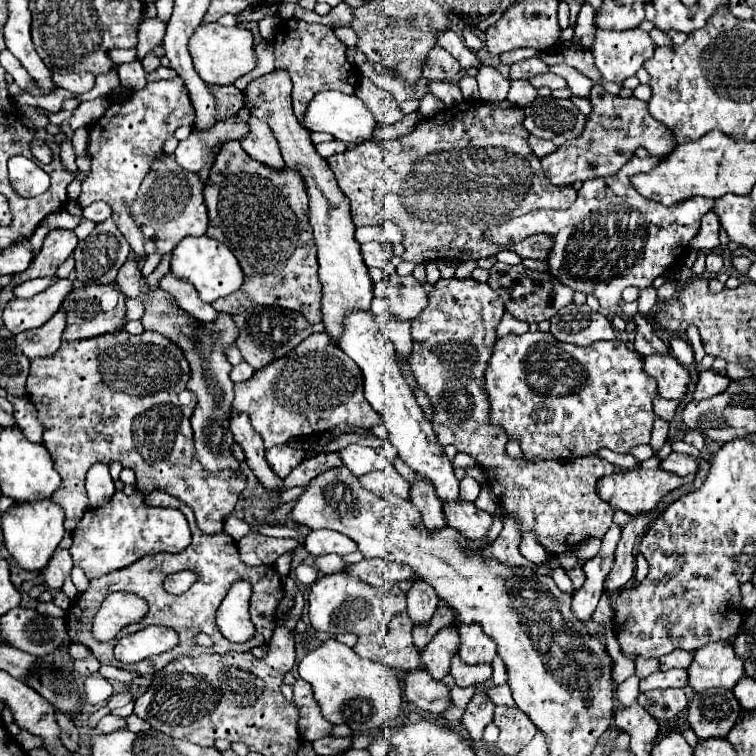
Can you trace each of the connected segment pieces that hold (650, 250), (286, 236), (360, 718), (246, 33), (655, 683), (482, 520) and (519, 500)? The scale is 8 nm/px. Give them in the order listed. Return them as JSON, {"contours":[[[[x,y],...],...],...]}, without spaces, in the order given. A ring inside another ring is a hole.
{"contours":[[[[654,156],[632,158],[614,176],[586,180],[582,184],[582,188],[578,190],[578,198],[576,198],[574,206],[570,206],[568,210],[532,210],[524,216],[512,218],[506,224],[486,228],[484,238],[490,242],[498,242],[498,244],[512,244],[512,242],[520,242],[520,240],[528,238],[530,234],[540,234],[540,232],[550,234],[554,238],[554,246],[550,248],[550,254],[548,254],[550,276],[558,278],[558,282],[562,282],[564,286],[570,286],[576,292],[596,296],[600,306],[604,310],[610,310],[622,300],[624,288],[628,288],[628,286],[636,286],[640,290],[648,288],[648,286],[652,286],[652,282],[658,276],[662,276],[670,268],[674,268],[680,262],[680,256],[684,256],[684,252],[688,250],[690,240],[698,234],[700,218],[706,212],[710,212],[714,206],[714,200],[698,198],[698,196],[688,198],[686,202],[680,202],[678,206],[662,206],[654,200],[640,196],[636,192],[636,188],[632,186],[630,178],[634,174],[650,172],[654,166],[658,166],[658,160],[660,158],[654,158]]],[[[238,142],[222,146],[204,188],[210,214],[208,236],[224,242],[244,270],[244,284],[230,296],[214,300],[218,312],[240,314],[254,304],[302,312],[310,324],[322,322],[318,260],[308,222],[308,196],[302,178],[290,170],[272,170],[254,162]]],[[[328,640],[306,652],[298,662],[298,674],[312,686],[314,698],[322,708],[322,716],[332,724],[350,726],[354,734],[384,728],[400,716],[402,688],[398,672],[382,662],[360,658],[352,648],[336,640]]],[[[218,22],[200,24],[198,30],[192,34],[188,48],[194,60],[194,68],[206,84],[228,86],[256,68],[256,54],[252,50],[252,32],[244,26],[226,28],[220,26]]],[[[674,668],[674,670],[658,670],[650,674],[648,678],[640,680],[640,692],[654,690],[654,688],[684,688],[688,684],[688,672],[684,668]]],[[[466,500],[450,502],[450,506],[442,506],[442,510],[446,514],[446,522],[456,530],[460,530],[470,540],[484,538],[492,524],[492,514],[478,510],[474,502]]],[[[440,278],[434,284],[434,290],[428,294],[428,306],[412,322],[412,356],[410,366],[418,380],[418,386],[430,398],[434,408],[434,432],[438,434],[438,442],[442,446],[452,444],[458,452],[470,454],[478,466],[486,468],[488,482],[502,506],[502,510],[518,522],[520,534],[534,532],[538,544],[550,554],[564,554],[584,542],[586,538],[602,538],[612,524],[614,508],[608,502],[602,502],[596,492],[596,482],[602,476],[614,472],[614,466],[598,456],[584,456],[570,462],[554,462],[550,464],[532,464],[528,460],[510,458],[506,452],[508,434],[500,426],[490,426],[490,402],[486,398],[486,390],[482,390],[482,378],[486,372],[486,362],[494,352],[496,342],[496,326],[504,316],[504,302],[490,290],[488,284],[480,284],[472,278]]]]}

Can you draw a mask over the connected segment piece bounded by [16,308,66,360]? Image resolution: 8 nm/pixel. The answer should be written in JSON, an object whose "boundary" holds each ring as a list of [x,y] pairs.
{"boundary":[[[60,308],[44,326],[18,334],[16,344],[30,360],[46,358],[60,348],[64,328],[66,328],[66,312]]]}

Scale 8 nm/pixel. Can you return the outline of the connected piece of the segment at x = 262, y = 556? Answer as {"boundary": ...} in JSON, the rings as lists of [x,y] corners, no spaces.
{"boundary":[[[258,532],[246,534],[236,544],[238,554],[246,566],[272,566],[280,554],[298,546],[294,538],[266,538]]]}

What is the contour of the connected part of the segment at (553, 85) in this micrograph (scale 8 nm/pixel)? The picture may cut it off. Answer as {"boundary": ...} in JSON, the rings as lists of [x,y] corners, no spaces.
{"boundary":[[[544,72],[544,74],[538,74],[538,76],[532,76],[530,78],[530,84],[532,86],[538,86],[538,88],[550,88],[550,90],[558,90],[558,88],[566,88],[566,82],[560,78],[560,76],[556,76],[556,74],[552,74],[552,72]]]}

